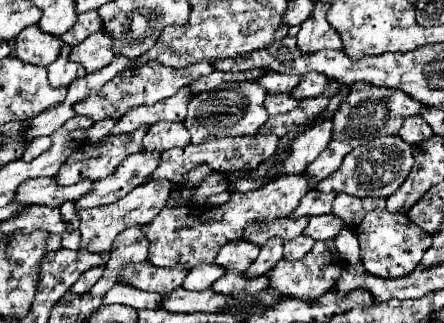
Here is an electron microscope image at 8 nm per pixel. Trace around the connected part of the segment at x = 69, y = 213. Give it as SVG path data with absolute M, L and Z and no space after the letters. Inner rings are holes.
M71 201L64 202L60 207L60 212L63 220L71 224L74 230L79 228L80 222L79 222L79 218L75 214L74 202Z

